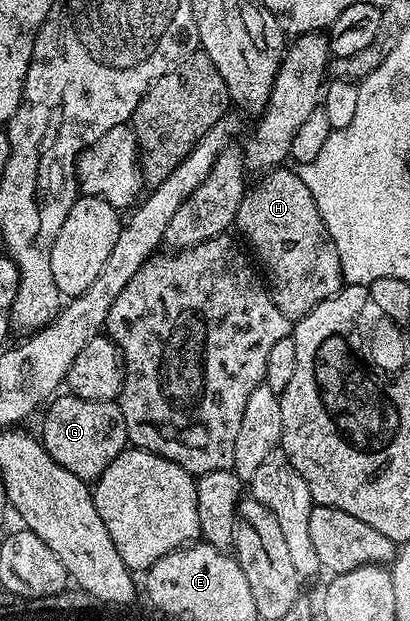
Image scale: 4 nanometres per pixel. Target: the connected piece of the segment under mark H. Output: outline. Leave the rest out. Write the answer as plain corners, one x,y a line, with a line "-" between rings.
286,168
269,170
259,185
251,184
245,190
236,229
246,236
245,244
252,253
254,248
253,256
262,260
270,297
280,307
280,315
293,323
308,315
321,301
337,295
344,288
344,282
340,255
321,213
314,206
312,191
308,191
301,172
294,170
293,173

